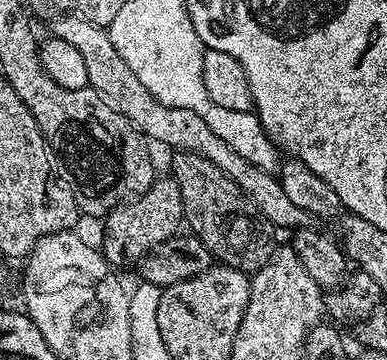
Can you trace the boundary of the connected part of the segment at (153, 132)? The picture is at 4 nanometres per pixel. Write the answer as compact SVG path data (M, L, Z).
M58 16L62 17L56 18L50 25L51 34L64 39L64 43L80 51L80 56L87 65L89 86L97 90L114 110L120 111L129 122L133 123L134 128L147 140L159 141L160 144L167 145L170 151L194 152L208 159L208 162L215 164L228 179L232 179L233 183L240 187L240 191L255 204L256 209L274 225L276 230L283 231L287 228L286 230L293 231L311 224L312 218L304 211L300 211L300 207L296 207L296 203L292 203L288 195L284 195L281 180L275 174L248 163L248 159L244 159L241 155L236 155L236 151L232 151L232 147L228 147L228 143L224 143L220 135L214 134L212 127L208 127L208 123L204 123L204 119L200 119L196 111L168 107L160 103L160 99L156 99L144 83L140 83L140 79L136 78L128 63L120 59L120 51L112 47L112 39L103 26L92 23L87 17Z

